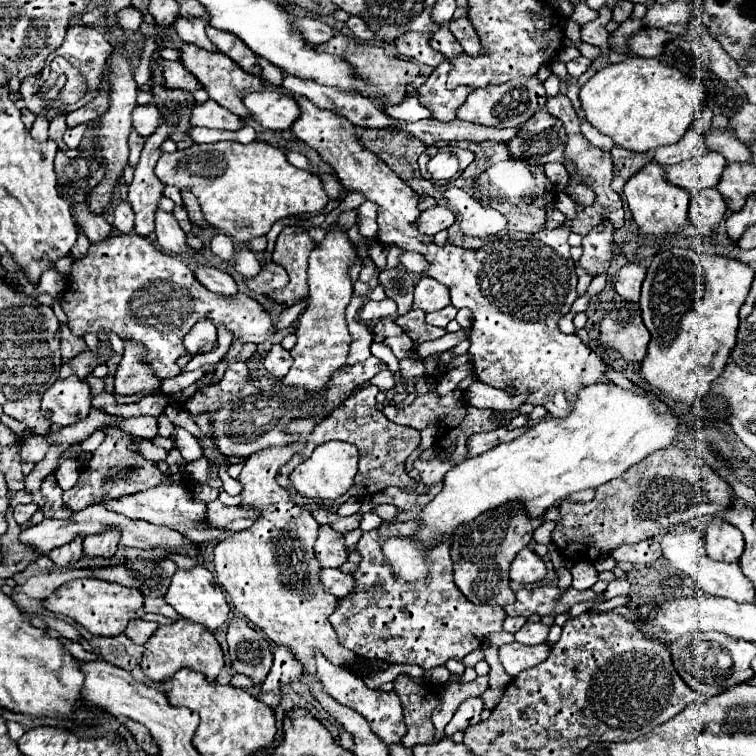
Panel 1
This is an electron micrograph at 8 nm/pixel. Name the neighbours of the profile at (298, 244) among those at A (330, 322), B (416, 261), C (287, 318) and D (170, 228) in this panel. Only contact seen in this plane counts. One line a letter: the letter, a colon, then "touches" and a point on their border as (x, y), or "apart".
A: touches (307, 271)
B: apart
C: touches (295, 303)
D: apart

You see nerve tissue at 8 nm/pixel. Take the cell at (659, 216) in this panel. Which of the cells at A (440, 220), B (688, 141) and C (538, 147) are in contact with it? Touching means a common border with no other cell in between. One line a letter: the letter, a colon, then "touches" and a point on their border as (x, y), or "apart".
A: apart
B: touches (658, 163)
C: apart

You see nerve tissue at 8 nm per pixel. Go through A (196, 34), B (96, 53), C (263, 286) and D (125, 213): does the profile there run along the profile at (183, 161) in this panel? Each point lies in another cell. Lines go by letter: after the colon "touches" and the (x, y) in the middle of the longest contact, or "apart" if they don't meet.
A: apart
B: apart
C: touches (258, 271)
D: apart

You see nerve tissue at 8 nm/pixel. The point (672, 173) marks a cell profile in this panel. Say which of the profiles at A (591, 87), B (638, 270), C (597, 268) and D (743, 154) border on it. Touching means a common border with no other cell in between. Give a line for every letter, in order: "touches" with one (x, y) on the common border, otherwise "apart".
A: apart
B: apart
C: apart
D: touches (719, 153)

